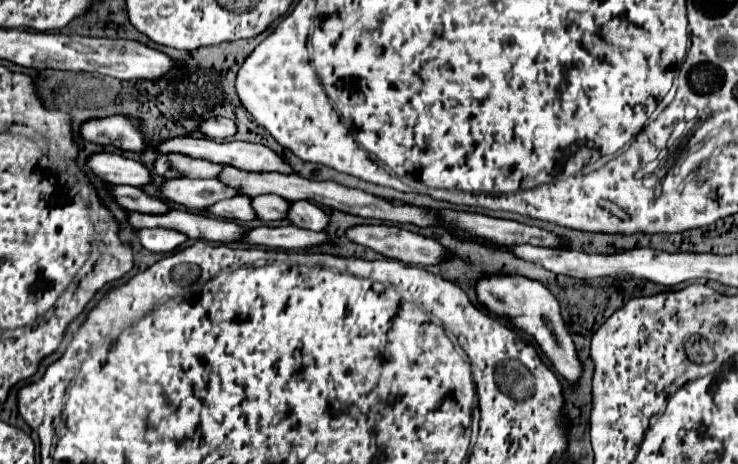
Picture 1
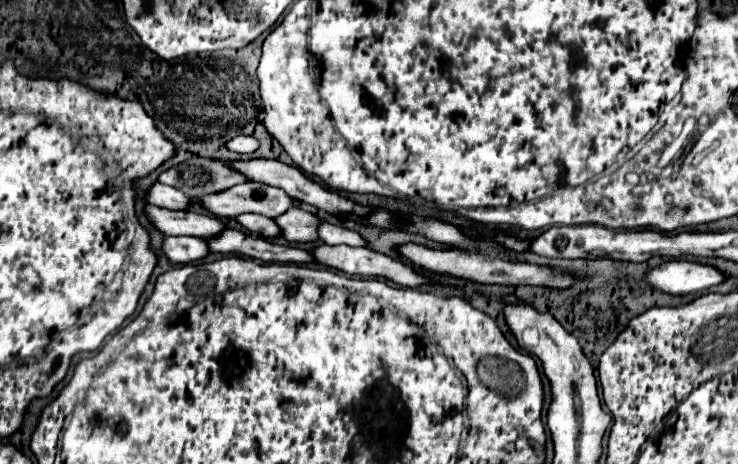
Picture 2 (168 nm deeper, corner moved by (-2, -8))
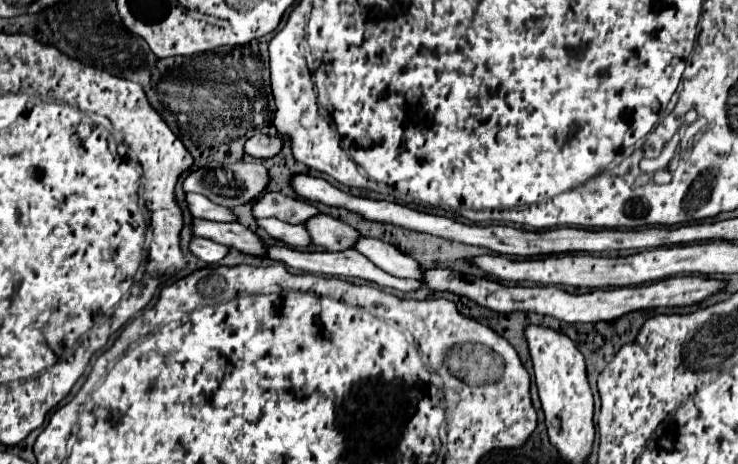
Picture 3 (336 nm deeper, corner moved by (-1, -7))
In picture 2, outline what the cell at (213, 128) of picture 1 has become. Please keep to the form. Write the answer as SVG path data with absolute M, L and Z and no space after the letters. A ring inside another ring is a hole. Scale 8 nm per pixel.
M236 136L228 142L228 148L234 152L244 152L244 154L252 154L254 150L258 150L258 140L252 136Z

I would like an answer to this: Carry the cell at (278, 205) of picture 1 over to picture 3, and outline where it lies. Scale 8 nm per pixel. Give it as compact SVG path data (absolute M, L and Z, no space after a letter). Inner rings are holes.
M323 213L307 219L303 225L311 237L311 243L325 247L327 251L351 249L353 243L359 239L359 233L353 227Z

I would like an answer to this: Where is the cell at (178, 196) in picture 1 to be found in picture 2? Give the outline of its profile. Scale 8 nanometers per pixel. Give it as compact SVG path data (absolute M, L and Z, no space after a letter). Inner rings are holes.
M260 182L238 184L214 196L208 194L202 198L202 202L214 216L220 218L234 218L246 212L278 218L292 208L292 198L286 192Z

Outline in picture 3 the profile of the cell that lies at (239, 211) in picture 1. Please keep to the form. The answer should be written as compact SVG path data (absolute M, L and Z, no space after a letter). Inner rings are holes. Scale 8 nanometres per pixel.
M257 219L257 225L265 229L273 239L283 241L293 249L303 249L309 245L309 235L303 225L289 225L279 219Z

